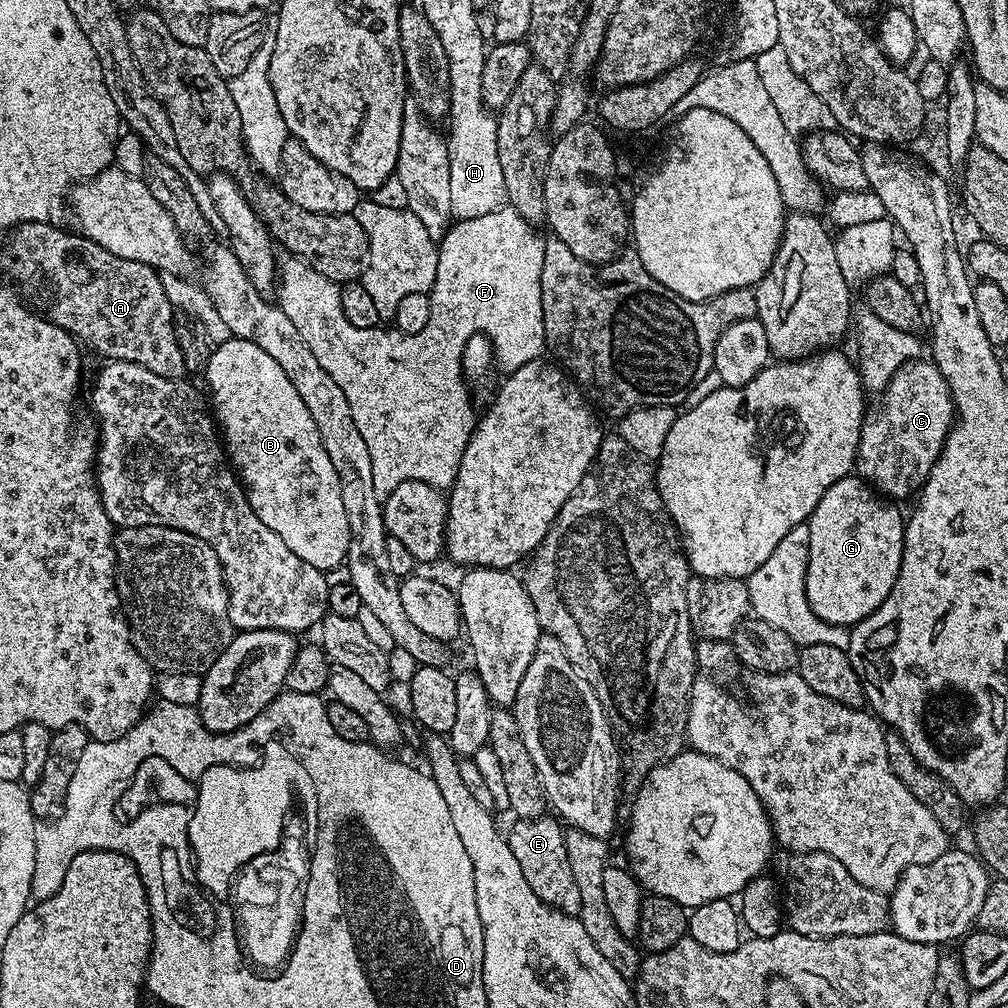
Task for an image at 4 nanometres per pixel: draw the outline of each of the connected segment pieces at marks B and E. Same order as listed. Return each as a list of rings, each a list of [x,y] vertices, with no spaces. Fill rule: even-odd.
[[[233,338],[211,349],[202,376],[208,379],[210,408],[243,491],[249,501],[264,500],[262,526],[274,530],[302,562],[343,565],[345,553],[336,552],[346,544],[342,531],[346,518],[334,507],[342,502],[338,470],[318,438],[318,426],[314,426],[306,402],[294,390],[294,382],[286,378],[286,370],[262,346]],[[312,544],[320,552],[311,552]]]
[[[545,814],[533,820],[517,819],[515,823],[506,832],[508,845],[510,850],[514,850],[514,858],[518,858],[518,866],[522,866],[522,874],[526,874],[526,882],[530,882],[530,890],[534,890],[534,894],[551,908],[557,908],[568,916],[579,916],[582,894],[578,894],[578,882],[574,882],[570,858],[566,858],[565,829],[561,821]]]

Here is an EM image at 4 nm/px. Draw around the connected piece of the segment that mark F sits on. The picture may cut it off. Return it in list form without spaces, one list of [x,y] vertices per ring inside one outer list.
[[[507,206],[479,218],[453,223],[438,244],[438,274],[428,293],[430,318],[418,334],[398,332],[388,326],[354,326],[350,318],[342,314],[341,285],[318,274],[318,270],[298,256],[288,254],[285,260],[283,257],[279,261],[278,306],[286,318],[294,322],[322,370],[342,386],[342,394],[346,394],[346,402],[350,402],[350,414],[354,414],[354,426],[358,426],[358,434],[362,434],[366,450],[370,450],[370,462],[374,462],[374,490],[378,490],[381,498],[388,496],[398,482],[407,480],[426,482],[441,490],[451,489],[478,419],[477,413],[472,413],[472,400],[468,397],[470,388],[462,362],[464,347],[472,336],[488,337],[495,363],[499,367],[501,364],[505,373],[545,355],[541,290],[545,239],[537,232]]]

